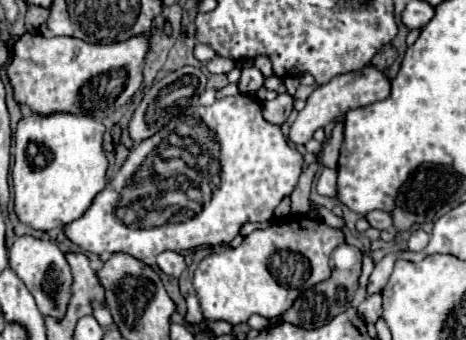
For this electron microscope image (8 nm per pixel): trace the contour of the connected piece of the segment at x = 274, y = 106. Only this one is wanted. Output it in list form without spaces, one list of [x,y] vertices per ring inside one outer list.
[[[278,94],[276,100],[262,104],[264,118],[266,118],[270,124],[282,126],[282,124],[286,122],[286,118],[290,116],[292,106],[294,106],[294,98],[292,98],[292,96],[288,96],[288,94]]]

